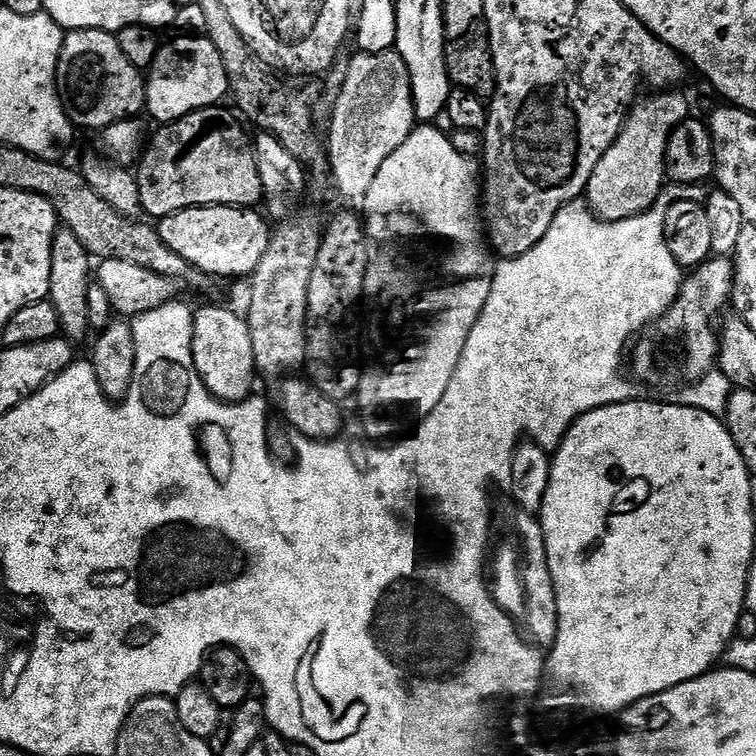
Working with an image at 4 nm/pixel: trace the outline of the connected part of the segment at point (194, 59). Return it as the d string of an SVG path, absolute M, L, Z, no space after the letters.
M204 36L175 37L161 47L154 58L151 68L146 72L144 103L146 112L157 125L173 124L186 114L197 112L203 108L215 108L221 103L223 96L229 95L226 70L222 66L222 58L218 58L218 50Z

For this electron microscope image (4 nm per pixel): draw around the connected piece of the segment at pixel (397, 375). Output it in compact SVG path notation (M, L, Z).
M417 126L412 129L410 138L382 162L382 170L374 177L370 190L362 201L363 219L369 238L368 269L364 283L364 300L368 304L368 352L376 359L373 372L361 371L358 397L360 396L360 412L364 415L364 428L371 439L380 442L383 436L392 436L399 428L411 425L417 418L428 416L438 402L442 402L442 394L446 394L446 386L450 386L450 378L458 366L458 358L462 358L462 350L466 346L466 338L470 338L470 330L474 322L482 314L486 306L486 298L490 294L492 274L494 271L494 253L486 239L486 225L482 219L482 172L477 161L471 156L458 154L454 150L451 139L436 129L436 126Z

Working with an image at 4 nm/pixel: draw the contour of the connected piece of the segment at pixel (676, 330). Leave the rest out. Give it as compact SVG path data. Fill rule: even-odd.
M709 258L685 279L670 310L666 310L666 314L662 314L660 319L637 339L631 349L630 368L631 371L632 368L636 371L637 381L645 380L652 388L680 390L698 383L717 367L720 338L714 328L712 332L712 319L724 307L729 307L733 279L734 264L728 258Z

